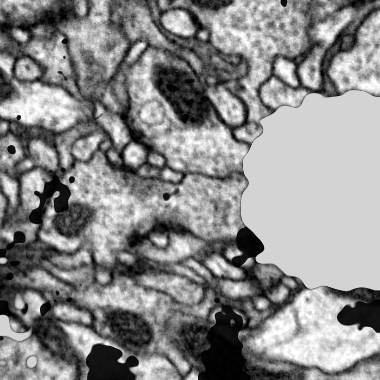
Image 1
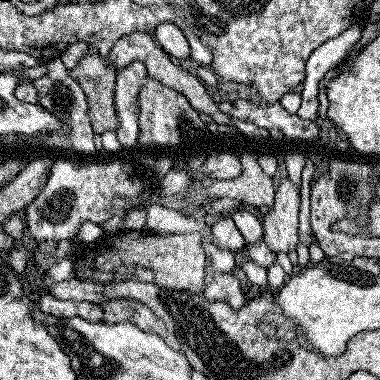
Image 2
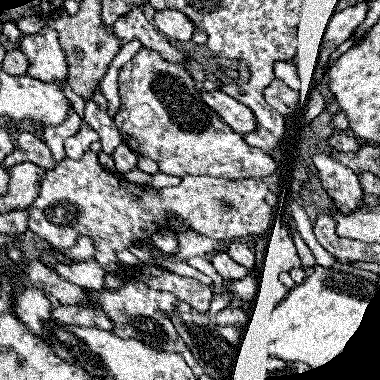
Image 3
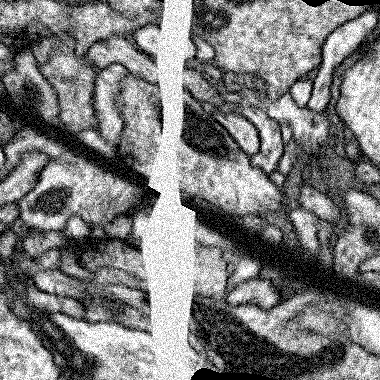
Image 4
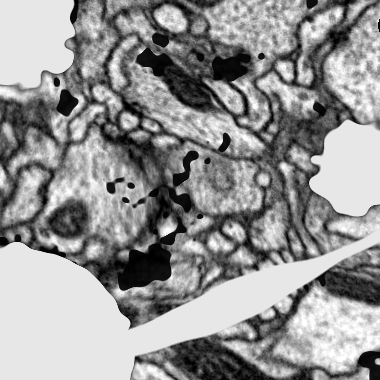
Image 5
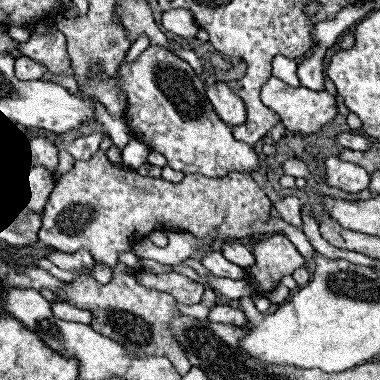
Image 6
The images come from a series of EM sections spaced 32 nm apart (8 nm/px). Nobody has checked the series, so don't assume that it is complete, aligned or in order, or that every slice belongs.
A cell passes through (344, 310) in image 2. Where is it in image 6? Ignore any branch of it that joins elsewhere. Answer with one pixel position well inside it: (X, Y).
(346, 316)

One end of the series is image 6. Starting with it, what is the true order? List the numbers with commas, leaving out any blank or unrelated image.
6, 1, 3, 5, 4, 2

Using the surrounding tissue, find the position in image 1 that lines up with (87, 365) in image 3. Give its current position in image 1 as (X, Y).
(71, 361)

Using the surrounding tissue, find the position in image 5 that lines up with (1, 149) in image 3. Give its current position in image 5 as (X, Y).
(8, 146)

